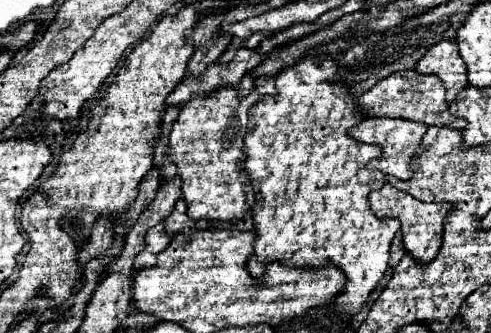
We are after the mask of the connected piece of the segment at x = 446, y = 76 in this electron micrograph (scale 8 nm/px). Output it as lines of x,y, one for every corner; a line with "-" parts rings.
453,39
433,45
425,57
415,65
419,73
435,73
447,89
447,101
451,103
455,95
467,85
467,65
457,53
457,43

